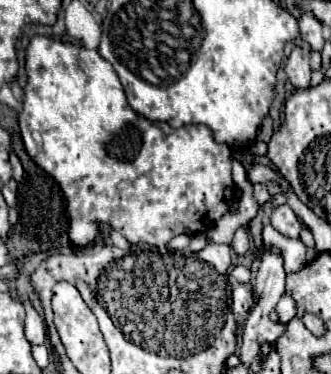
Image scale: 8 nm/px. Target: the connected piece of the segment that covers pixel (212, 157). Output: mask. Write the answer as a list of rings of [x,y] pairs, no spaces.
[[[47,36],[29,42],[27,86],[19,128],[27,154],[51,174],[67,200],[69,240],[73,246],[87,246],[99,234],[99,224],[107,222],[131,244],[161,246],[179,234],[197,234],[215,226],[229,212],[233,202],[231,150],[217,144],[207,126],[181,126],[179,132],[163,122],[149,122],[137,114],[125,98],[113,66],[97,52],[73,44],[63,44]]]

